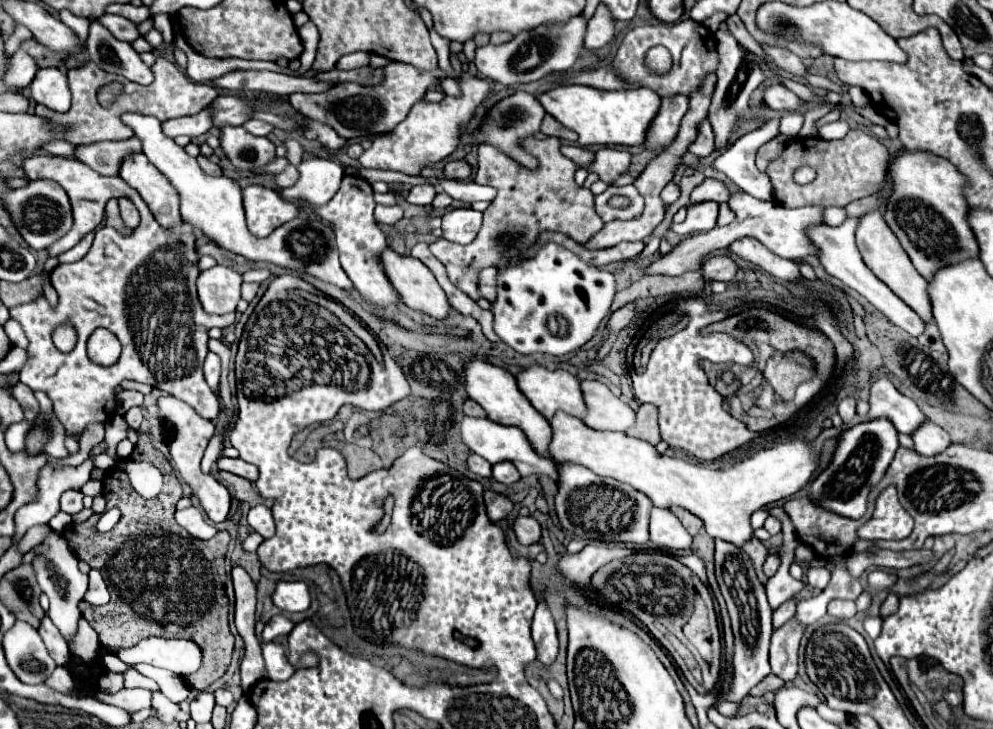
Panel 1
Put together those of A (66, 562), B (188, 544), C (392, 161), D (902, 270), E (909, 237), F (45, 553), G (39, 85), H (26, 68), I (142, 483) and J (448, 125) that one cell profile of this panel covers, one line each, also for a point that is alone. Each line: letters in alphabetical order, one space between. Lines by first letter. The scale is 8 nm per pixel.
A F
B
C J
D
E
G
H
I

